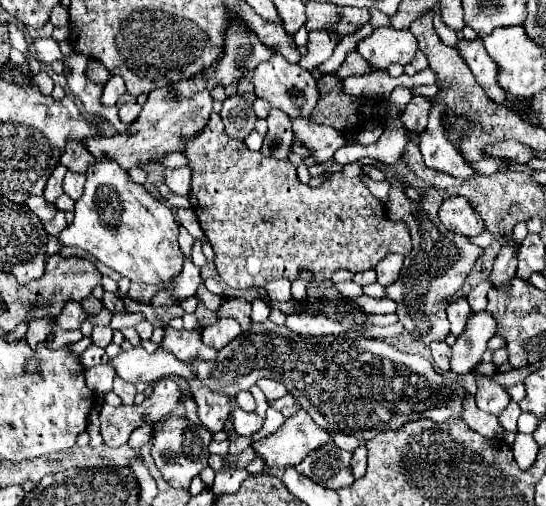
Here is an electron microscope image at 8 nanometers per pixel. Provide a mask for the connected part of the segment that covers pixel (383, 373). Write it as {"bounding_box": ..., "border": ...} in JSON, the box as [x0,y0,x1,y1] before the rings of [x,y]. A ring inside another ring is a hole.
{"bounding_box":[109,322,465,440],"border":[[[273,322],[265,324],[251,324],[247,332],[241,332],[235,340],[231,340],[213,362],[193,360],[193,364],[181,364],[171,352],[165,348],[157,348],[155,354],[147,354],[145,348],[131,348],[129,352],[121,352],[119,356],[111,358],[109,364],[115,368],[115,374],[125,382],[155,382],[169,376],[179,378],[199,378],[203,384],[213,388],[215,392],[225,392],[227,396],[235,396],[241,390],[249,390],[251,384],[259,382],[261,378],[283,380],[289,394],[299,402],[299,406],[327,432],[343,432],[355,434],[359,440],[369,440],[379,432],[397,430],[409,420],[417,418],[431,418],[435,422],[447,420],[449,416],[461,416],[461,400],[465,390],[457,386],[453,380],[443,378],[439,372],[433,370],[427,358],[417,354],[405,354],[397,348],[385,344],[383,340],[361,338],[361,336],[301,336],[291,332],[287,326],[277,326]],[[393,370],[399,370],[399,376],[393,376]]]}

